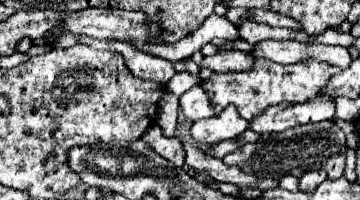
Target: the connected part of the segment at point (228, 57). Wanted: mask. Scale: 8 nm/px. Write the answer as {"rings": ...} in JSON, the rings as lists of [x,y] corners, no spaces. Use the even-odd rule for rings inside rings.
{"rings":[[[221,50],[215,56],[203,58],[203,66],[213,72],[239,72],[251,70],[251,62],[255,62],[253,54],[245,54],[241,50]]]}

